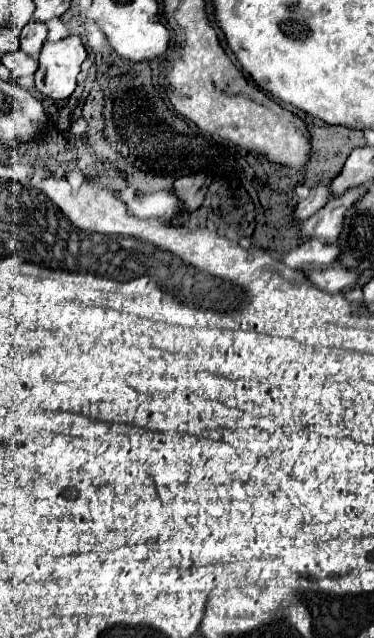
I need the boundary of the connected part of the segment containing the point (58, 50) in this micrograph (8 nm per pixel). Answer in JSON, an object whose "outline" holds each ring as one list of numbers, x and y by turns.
{"outline":[[68,36,58,42,44,42,40,50,40,66,36,72,36,90,42,96,62,100,76,90,80,64,86,58,86,48,80,36]]}

